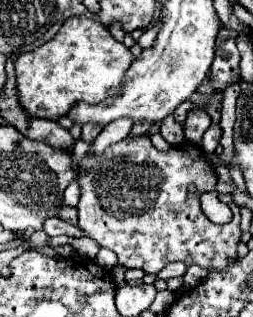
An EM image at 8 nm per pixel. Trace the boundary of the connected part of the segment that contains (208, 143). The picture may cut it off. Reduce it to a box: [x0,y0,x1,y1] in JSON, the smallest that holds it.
[203,123,221,153]

